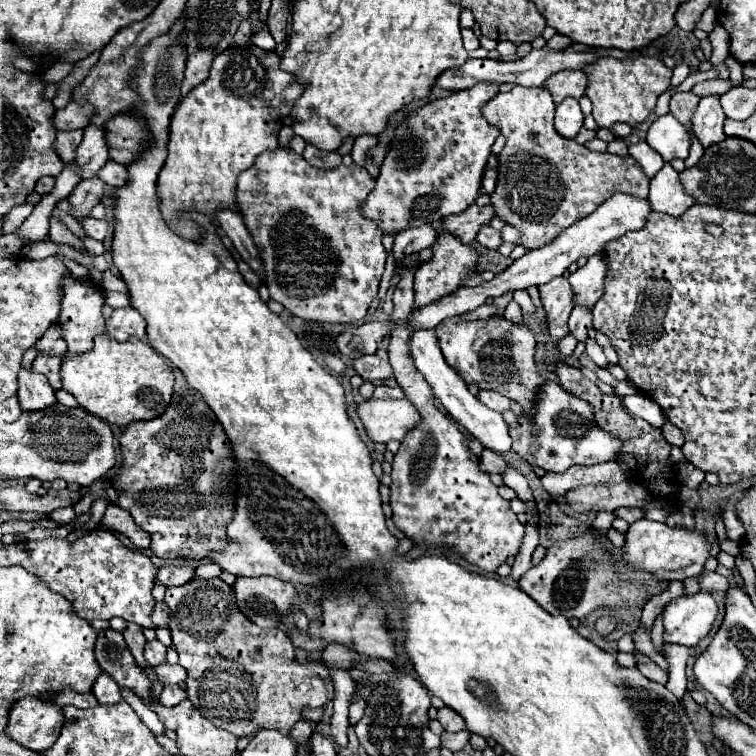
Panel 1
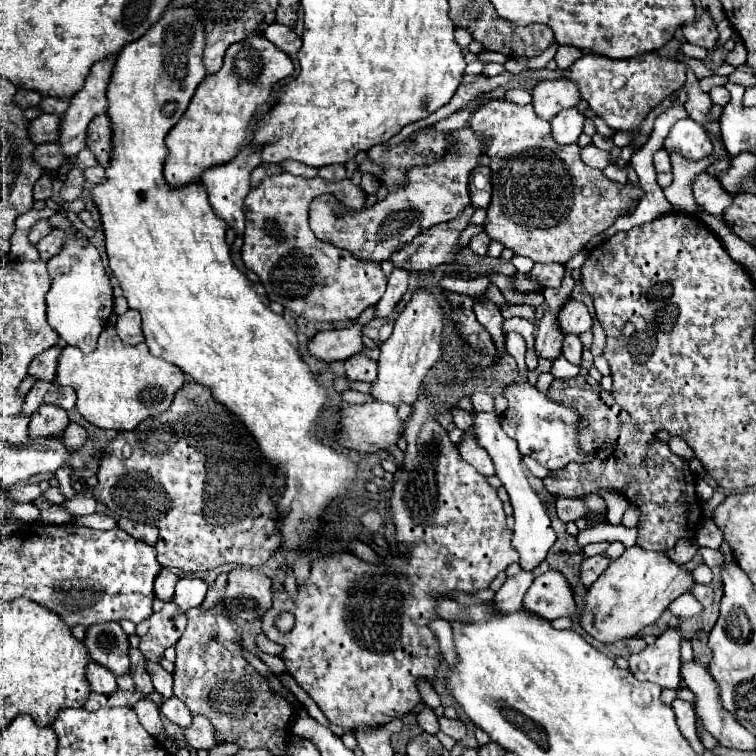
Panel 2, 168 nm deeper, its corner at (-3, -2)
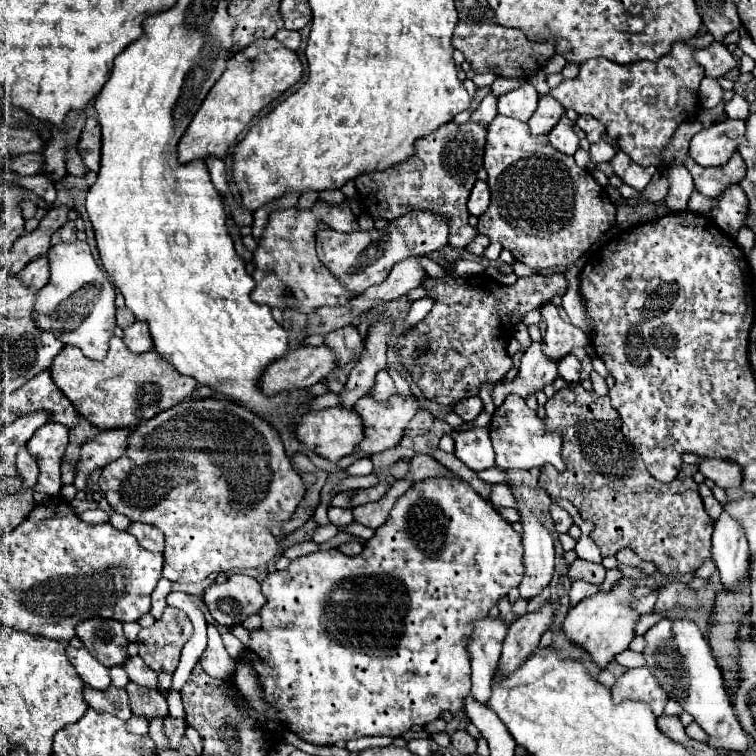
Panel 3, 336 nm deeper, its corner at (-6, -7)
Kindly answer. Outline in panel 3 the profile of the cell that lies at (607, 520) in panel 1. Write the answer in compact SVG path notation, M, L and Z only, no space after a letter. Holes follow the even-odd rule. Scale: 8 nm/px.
M575 559L575 561L569 565L567 577L569 577L571 581L583 579L583 581L587 581L587 583L601 585L603 579L605 579L605 567L603 567L603 565L589 563L589 561L583 561L583 559Z

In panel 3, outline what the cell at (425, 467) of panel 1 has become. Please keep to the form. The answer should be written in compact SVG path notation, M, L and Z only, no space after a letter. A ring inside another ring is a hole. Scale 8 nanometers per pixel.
M459 477L425 479L397 499L387 521L365 543L359 555L347 557L337 549L315 551L311 555L293 559L287 571L271 571L261 583L261 593L267 599L259 613L263 623L261 629L251 631L251 641L249 647L245 647L243 651L243 659L253 665L265 701L279 713L279 719L287 725L287 729L297 733L303 741L315 747L327 747L337 741L349 741L367 735L399 737L407 733L413 725L427 725L443 717L445 711L455 715L463 709L465 697L471 695L471 657L467 645L473 633L473 625L475 621L485 619L489 615L489 609L495 607L499 599L505 597L513 587L519 587L523 573L521 537L513 531L511 523L507 523L493 509L489 501L485 501L479 493L473 491L473 487L469 487L469 483Z

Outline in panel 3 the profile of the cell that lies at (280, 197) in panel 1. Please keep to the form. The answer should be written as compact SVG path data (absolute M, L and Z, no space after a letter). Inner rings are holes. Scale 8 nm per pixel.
M315 203L315 207L309 211L299 211L293 207L271 213L269 225L255 251L253 279L257 285L251 293L253 301L277 309L293 307L301 313L313 313L323 305L345 305L353 299L353 295L325 269L325 265L321 265L315 253L315 233L319 229L319 223L325 223L325 227L331 227L335 231L359 229L357 217L345 203L335 207Z

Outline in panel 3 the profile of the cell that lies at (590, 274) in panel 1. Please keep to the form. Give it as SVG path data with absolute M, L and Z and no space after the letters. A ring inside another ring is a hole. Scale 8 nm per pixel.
M553 303L543 305L541 315L547 321L547 333L545 333L545 339L541 341L541 349L553 361L559 361L561 357L565 357L573 347L589 345L589 337L579 327L565 323L559 317L557 307Z

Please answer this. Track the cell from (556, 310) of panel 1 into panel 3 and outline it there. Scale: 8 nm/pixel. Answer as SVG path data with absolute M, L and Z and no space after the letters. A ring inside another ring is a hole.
M531 343L531 347L523 353L519 373L513 381L497 383L491 389L491 399L495 407L503 404L507 395L519 395L527 399L537 391L543 391L545 385L551 385L557 379L557 361L549 359L541 351L541 343Z

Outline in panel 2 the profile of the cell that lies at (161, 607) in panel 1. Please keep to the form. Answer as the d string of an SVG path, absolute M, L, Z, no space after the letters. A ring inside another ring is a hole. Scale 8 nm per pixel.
M166 602L162 610L138 624L136 632L140 634L140 652L146 660L160 662L164 650L176 644L186 625L187 618L182 608L174 602Z

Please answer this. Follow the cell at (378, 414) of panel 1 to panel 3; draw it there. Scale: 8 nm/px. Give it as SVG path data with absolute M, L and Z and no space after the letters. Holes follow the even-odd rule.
M333 407L333 409L323 409L323 411L309 411L307 415L303 415L301 421L297 423L295 433L297 433L297 439L303 445L307 445L313 453L337 463L341 457L351 455L357 449L359 441L363 439L363 423L355 411Z

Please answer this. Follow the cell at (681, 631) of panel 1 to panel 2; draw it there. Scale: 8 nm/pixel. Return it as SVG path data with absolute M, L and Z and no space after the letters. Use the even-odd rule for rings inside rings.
M692 616L692 618L678 618L680 624L676 628L666 628L658 640L650 646L646 646L638 654L630 654L630 672L638 676L638 680L648 680L654 682L662 688L678 688L680 682L680 642L682 640L692 640L700 630L702 630L702 618Z

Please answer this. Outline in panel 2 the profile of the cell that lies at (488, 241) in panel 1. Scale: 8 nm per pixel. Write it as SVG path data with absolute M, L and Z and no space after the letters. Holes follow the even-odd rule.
M480 232L480 234L476 234L476 236L470 240L470 244L468 244L468 246L470 246L476 254L486 256L486 252L488 252L488 244L490 244L488 234L486 234L486 232Z

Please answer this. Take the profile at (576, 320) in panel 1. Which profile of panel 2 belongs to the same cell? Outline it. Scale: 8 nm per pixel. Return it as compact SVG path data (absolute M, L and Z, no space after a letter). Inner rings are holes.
M566 334L566 338L564 338L564 348L562 348L562 356L564 356L566 360L570 360L572 364L580 364L582 348L584 348L584 346L582 346L578 334Z

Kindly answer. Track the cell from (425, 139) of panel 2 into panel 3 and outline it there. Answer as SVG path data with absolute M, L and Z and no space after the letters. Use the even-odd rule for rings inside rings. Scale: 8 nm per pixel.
M467 121L463 125L445 123L431 135L417 141L417 151L411 159L387 171L375 171L355 179L359 203L373 219L395 221L409 211L429 211L445 215L449 221L449 245L463 249L477 229L468 223L467 202L477 181L477 171L483 167L485 153L485 123Z

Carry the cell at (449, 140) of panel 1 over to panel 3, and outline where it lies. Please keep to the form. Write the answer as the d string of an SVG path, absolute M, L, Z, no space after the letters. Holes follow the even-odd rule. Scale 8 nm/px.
M411 211L397 221L391 221L385 231L357 231L357 233L339 233L327 227L321 227L317 233L317 255L321 263L349 289L353 295L361 295L367 287L385 281L389 269L411 255L429 255L447 245L449 225L445 217Z

